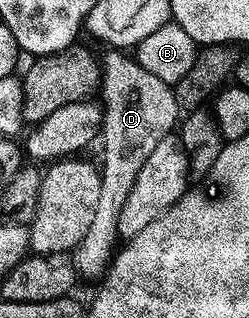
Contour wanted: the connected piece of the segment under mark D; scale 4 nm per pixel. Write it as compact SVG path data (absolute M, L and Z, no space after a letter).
M109 51L101 62L101 93L105 122L101 125L100 140L105 141L101 149L99 172L101 186L99 187L99 204L91 227L87 227L87 235L79 242L72 254L78 274L94 283L100 282L109 272L109 264L114 261L119 248L119 234L117 224L123 203L127 203L127 195L135 187L135 179L147 163L147 155L155 151L155 143L159 139L170 136L178 128L179 110L177 100L173 94L173 86L163 83L151 71L143 71L143 67L125 51Z

